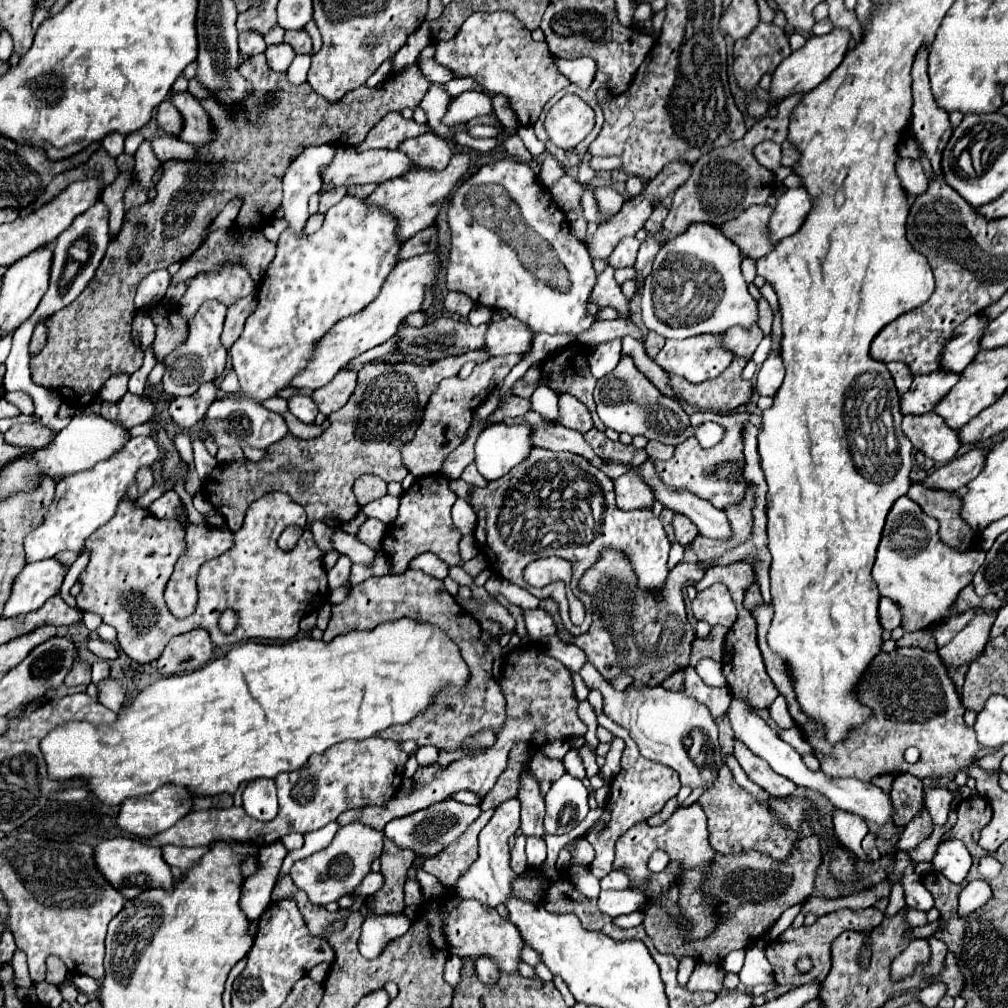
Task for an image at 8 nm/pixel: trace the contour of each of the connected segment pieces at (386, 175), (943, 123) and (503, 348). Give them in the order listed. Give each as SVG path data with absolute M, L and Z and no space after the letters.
M338 147L332 163L320 169L320 177L322 177L322 189L332 189L332 187L340 187L340 185L366 185L366 183L380 185L388 179L394 179L394 177L406 173L408 169L410 169L410 161L398 149L360 153L354 147Z
M922 49L918 55L916 55L916 61L914 61L914 67L912 67L912 93L914 93L914 105L912 105L912 131L914 131L914 137L916 141L922 145L922 149L926 151L928 159L930 159L930 165L932 165L932 171L934 171L934 177L940 177L942 175L942 167L940 167L940 161L942 161L942 151L952 135L952 125L948 121L948 113L944 109L940 109L932 97L932 91L930 91L930 83L928 83L928 51Z
M506 317L488 325L484 349L492 357L504 357L510 353L528 353L532 347L534 333L524 325L518 323L514 317Z

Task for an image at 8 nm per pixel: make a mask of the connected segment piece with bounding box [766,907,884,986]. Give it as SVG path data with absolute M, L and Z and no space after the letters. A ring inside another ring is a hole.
M868 907L868 909L840 909L840 911L834 911L834 913L828 913L824 917L820 917L814 925L802 925L798 929L788 929L784 931L778 939L772 939L768 945L766 945L766 957L774 969L774 979L780 985L796 985L800 986L809 983L815 979L824 981L828 971L830 971L830 943L844 931L860 931L860 933L868 933L872 931L874 927L878 927L878 923L882 923L884 919L884 913L874 909L874 907ZM798 957L810 957L814 967L805 973L800 974L796 968L796 961Z

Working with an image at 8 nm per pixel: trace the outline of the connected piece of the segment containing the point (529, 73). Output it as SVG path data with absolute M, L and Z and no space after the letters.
M474 13L470 15L454 39L436 43L436 61L452 71L454 77L472 77L482 85L482 91L488 95L504 95L516 113L522 127L530 127L538 121L542 107L550 101L560 89L568 87L570 81L558 71L546 43L536 43L530 37L530 31L512 15L512 13Z

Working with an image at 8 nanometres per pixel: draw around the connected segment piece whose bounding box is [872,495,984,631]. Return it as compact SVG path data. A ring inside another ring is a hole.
M900 497L886 519L872 577L882 597L898 605L904 631L922 631L940 625L950 617L958 593L972 583L974 573L984 563L984 551L956 551L940 541L938 521L928 517L912 499Z

